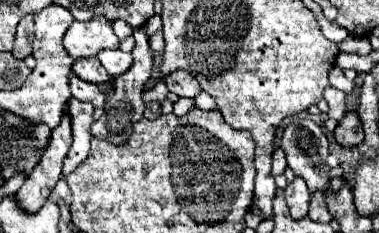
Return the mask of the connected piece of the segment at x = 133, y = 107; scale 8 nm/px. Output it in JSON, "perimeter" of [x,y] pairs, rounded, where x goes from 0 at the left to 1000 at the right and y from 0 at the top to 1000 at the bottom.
{"perimeter":[[[369,112],[369,120],[354,120],[354,206],[348,206],[348,283],[343,300],[332,300],[317,335],[301,335],[301,386],[290,403],[290,438],[285,455],[290,464],[274,464],[280,489],[269,489],[264,506],[264,532],[248,524],[243,532],[243,575],[269,592],[269,601],[290,601],[301,618],[322,618],[327,601],[338,601],[343,567],[348,567],[348,532],[375,515],[375,481],[380,481],[380,438],[369,421],[375,386],[380,386],[380,361],[391,352],[396,318],[401,318],[401,215],[391,197],[391,163],[385,163],[385,120]]]}

